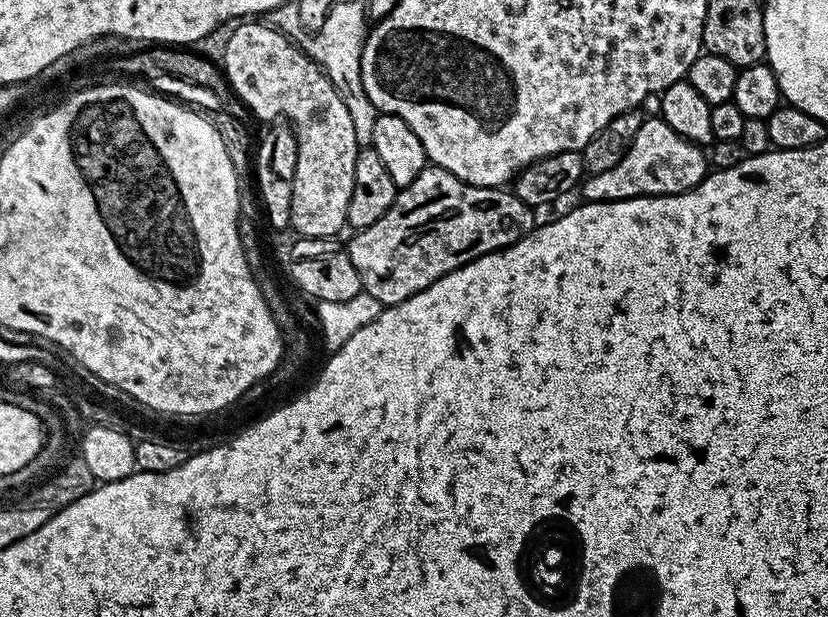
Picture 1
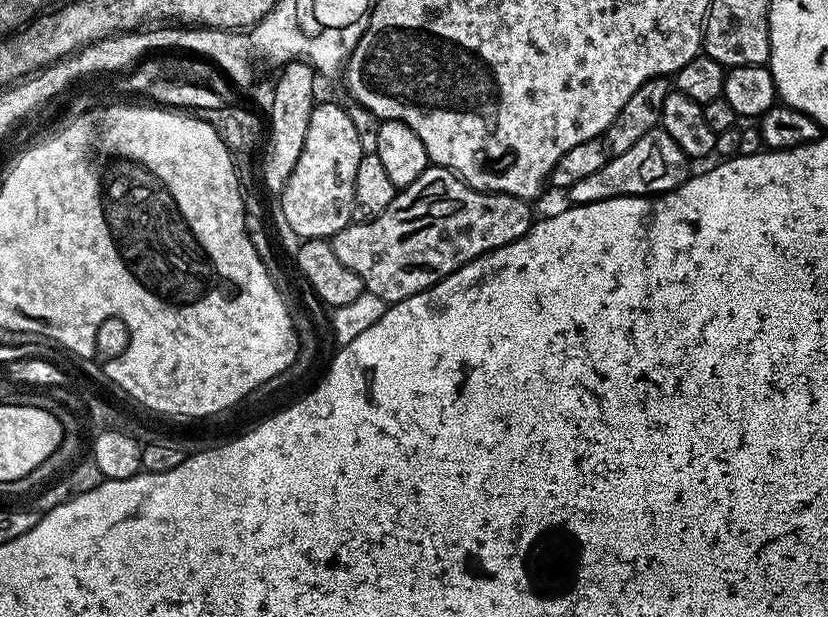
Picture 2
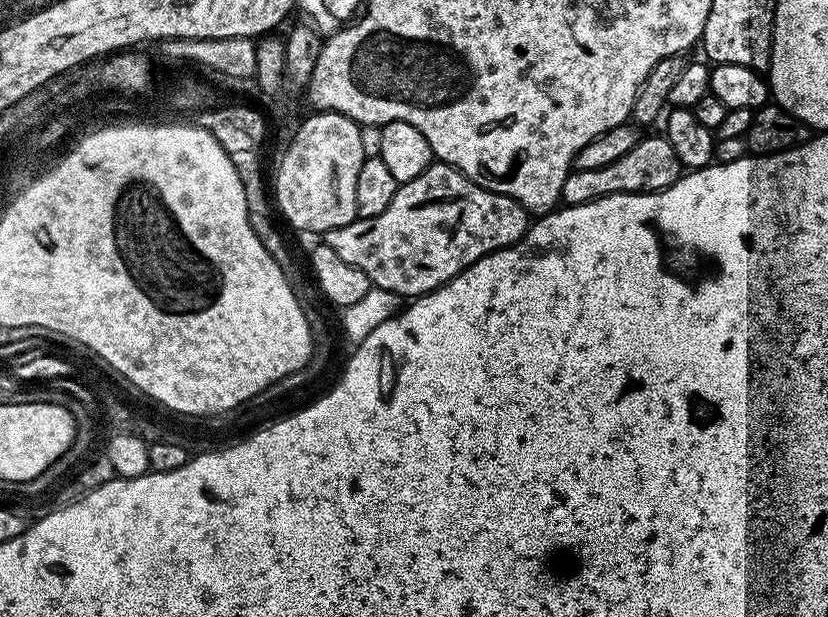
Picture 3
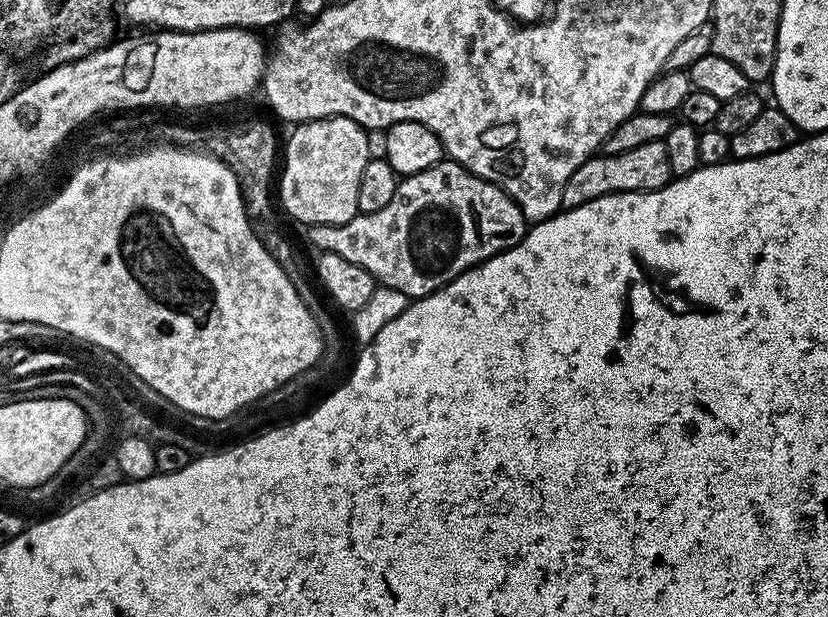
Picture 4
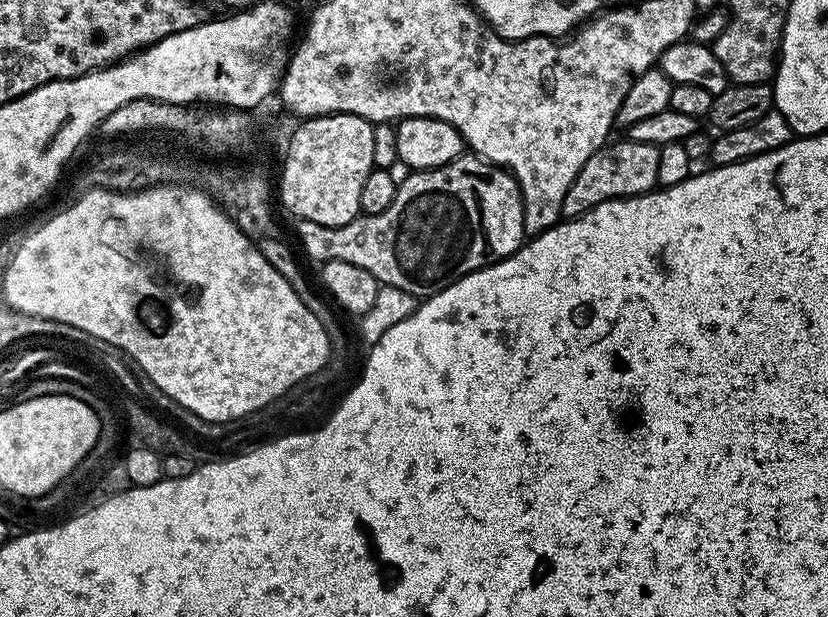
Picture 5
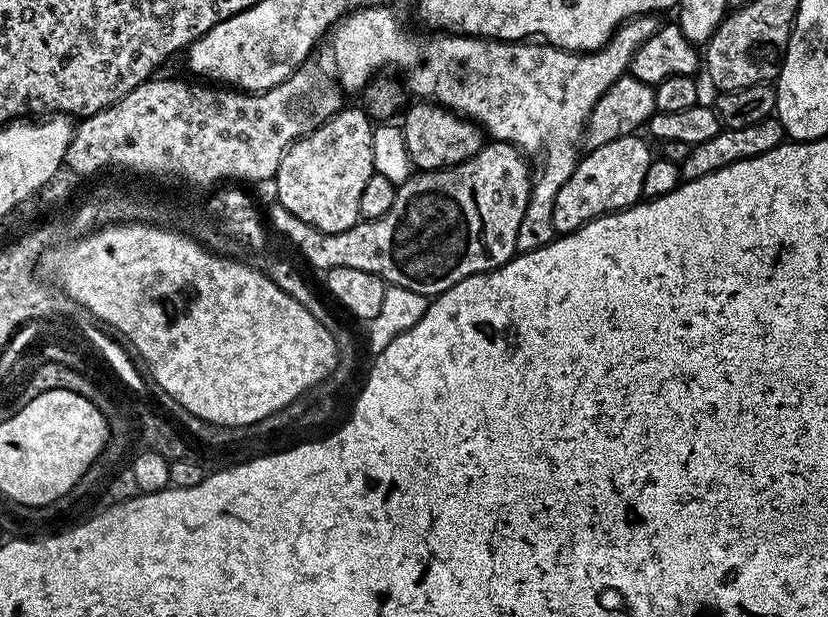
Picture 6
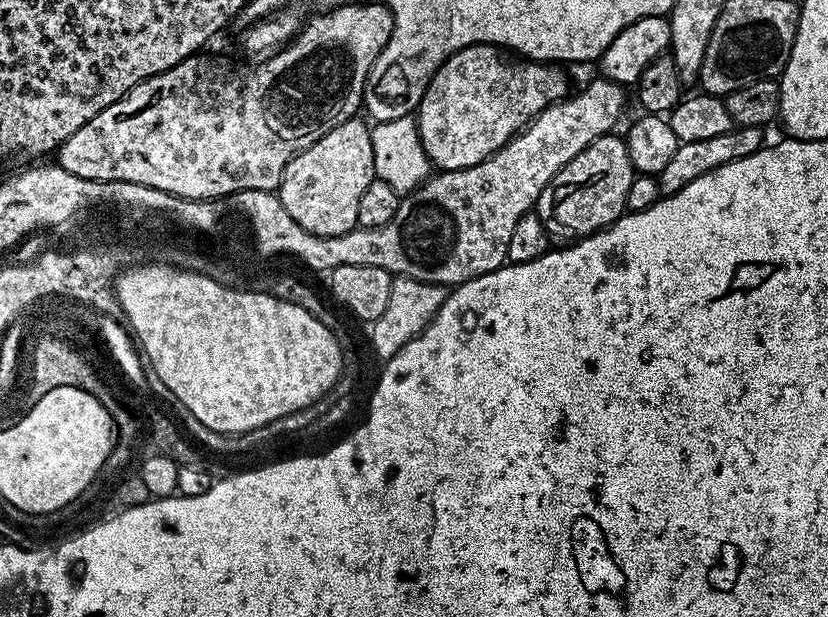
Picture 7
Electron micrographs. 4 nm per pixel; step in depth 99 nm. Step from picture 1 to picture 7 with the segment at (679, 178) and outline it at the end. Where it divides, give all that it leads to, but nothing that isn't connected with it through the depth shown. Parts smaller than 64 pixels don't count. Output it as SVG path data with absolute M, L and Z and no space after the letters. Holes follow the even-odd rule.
M609 134L594 138L582 154L578 154L550 182L537 198L534 214L542 222L553 241L575 242L593 236L608 228L626 212L626 194L630 194L630 182L638 175L633 168L623 135Z

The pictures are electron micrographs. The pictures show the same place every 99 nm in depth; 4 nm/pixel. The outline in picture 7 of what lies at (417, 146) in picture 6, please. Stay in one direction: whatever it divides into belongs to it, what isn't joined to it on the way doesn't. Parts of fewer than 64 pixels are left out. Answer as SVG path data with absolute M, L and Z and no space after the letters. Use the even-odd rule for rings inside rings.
M495 44L466 46L449 60L445 60L444 65L433 74L432 81L426 86L414 119L422 150L435 167L437 164L437 169L453 172L478 166L478 162L490 158L499 148L506 147L513 136L527 128L543 108L559 104L569 95L568 76L560 69L563 67L552 62L537 62L527 58L507 60L503 54L505 55Z

